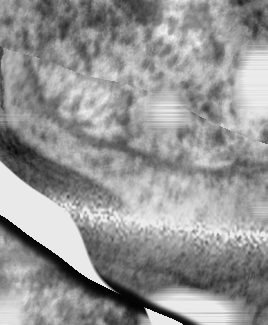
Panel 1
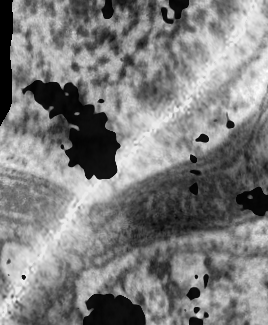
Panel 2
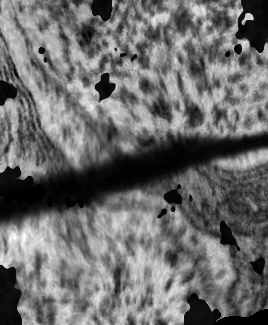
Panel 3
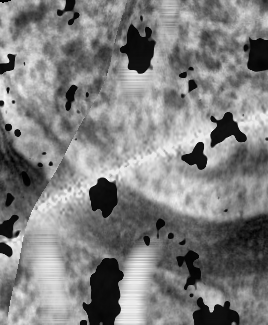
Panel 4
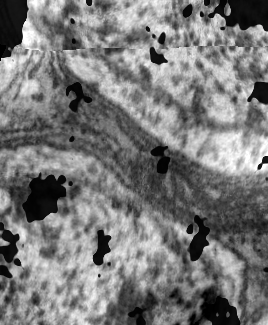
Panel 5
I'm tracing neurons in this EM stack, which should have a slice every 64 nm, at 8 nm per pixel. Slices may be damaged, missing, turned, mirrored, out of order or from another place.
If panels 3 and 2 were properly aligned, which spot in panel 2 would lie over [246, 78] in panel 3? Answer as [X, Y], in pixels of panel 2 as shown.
[63, 54]

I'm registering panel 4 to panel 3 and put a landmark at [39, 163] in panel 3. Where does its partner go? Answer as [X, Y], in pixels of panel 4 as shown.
[1, 169]

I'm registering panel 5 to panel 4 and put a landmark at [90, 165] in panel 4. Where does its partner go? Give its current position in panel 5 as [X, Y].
[126, 100]

